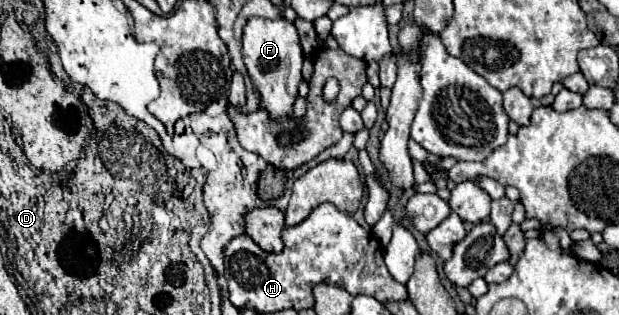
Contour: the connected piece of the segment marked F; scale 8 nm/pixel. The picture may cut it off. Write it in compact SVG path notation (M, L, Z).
M282 16L276 20L264 18L248 20L242 38L242 54L252 84L260 94L260 104L270 112L270 118L276 120L282 116L290 116L292 104L298 96L298 84L302 80L300 70L304 60L296 26Z

